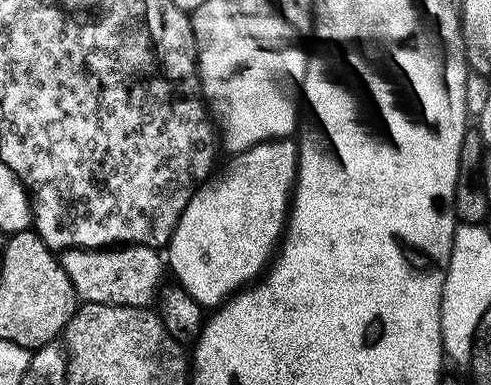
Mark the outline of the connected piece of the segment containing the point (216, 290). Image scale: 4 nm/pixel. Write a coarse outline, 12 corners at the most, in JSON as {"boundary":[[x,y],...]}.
{"boundary":[[297,141],[232,154],[167,265],[203,307],[258,280],[289,220]]}

